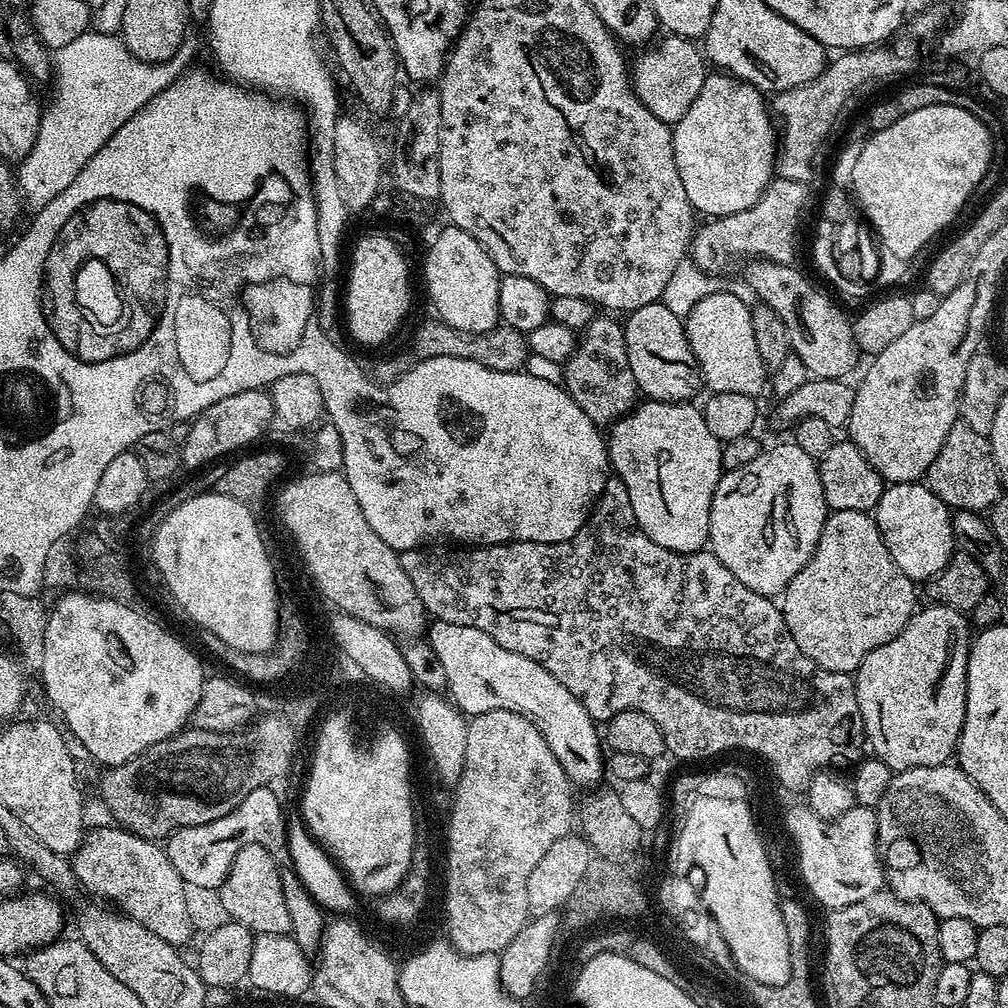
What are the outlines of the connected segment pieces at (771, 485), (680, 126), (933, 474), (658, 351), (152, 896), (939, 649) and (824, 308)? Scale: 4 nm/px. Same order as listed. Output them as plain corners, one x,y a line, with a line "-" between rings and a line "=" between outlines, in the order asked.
794,442
776,444
773,448
765,447
758,454
758,458
754,458
754,462
749,462
747,466
742,466
739,470
724,472
721,475
718,486
714,490
714,498
710,502
708,544
710,545
710,551
718,558
718,562
722,562
722,566
726,566
726,570
730,570
730,574
734,574
734,578
738,578
738,582
742,582
742,586
750,586
750,590
754,590
758,594
769,598
776,598
783,593
784,587
792,581
794,574
798,574
798,570
802,570
802,566
806,566
806,562
810,562
810,558
820,541
822,526
828,521
829,515
830,509
826,498
822,494
822,478
820,477
820,465
818,461
810,458
810,454
804,453
=
723,70
713,73
713,76
712,73
705,75
698,98
694,98
690,110
686,110
672,128
674,162
678,166
678,178
682,178
682,187
686,189
686,198
690,198
697,213
705,212
708,218
738,214
754,206
774,179
778,155
778,128
765,93
=
957,422
950,434
946,434
946,442
942,442
938,458
930,462
926,483
928,489
949,509
987,513
1002,495
1000,475
988,437
970,430
970,426
963,422
=
657,302
627,313
623,325
630,370
634,370
636,385
647,399
682,404
691,401
696,391
701,391
700,367
690,350
681,317
=
119,826
91,829
81,840
73,858
72,868
79,882
79,887
96,894
100,898
112,900
131,920
136,920
146,930
158,934
166,942
177,946
184,946
184,943
192,936
192,912
188,909
188,887
184,879
174,869
170,862
167,851
155,841
144,840
133,832
127,832
=
935,602
927,606
929,608
921,607
913,612
906,626
902,626
900,633
886,642
886,646
870,650
854,673
858,710
864,723
863,735
866,740
868,736
871,755
886,762
893,773
949,763
956,755
956,743
966,716
966,670
973,638
973,633
968,632
969,617
=
753,259
752,264
745,272
742,272
742,278
754,288
759,303
765,304
786,326
788,337
792,343
791,351
795,353
808,371
809,377
817,380
838,380
847,377
847,372
852,372
856,368
856,356
858,349
856,339
852,333
852,320
847,316
830,297
824,292
819,292
802,273
792,264
776,264
772,260

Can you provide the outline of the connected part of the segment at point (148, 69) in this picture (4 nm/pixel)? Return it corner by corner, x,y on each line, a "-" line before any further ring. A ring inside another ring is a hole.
95,30
83,32
74,42
68,43
67,46
55,49
52,56
52,70
54,79
52,84
52,97
48,100
48,108
43,109
40,125
38,126
38,138
34,138
34,146
30,154
26,154
24,160
18,164
18,183
23,199
33,204
33,209
39,210
50,202
50,198
58,198
74,178
114,138
118,126
122,126
138,110
142,110
158,94
162,94
173,82
176,77
185,71
188,56
187,51
181,50
172,57
171,60
165,60
163,64
147,64
134,54
128,52
128,47
124,45
123,39
119,35
111,36
102,34

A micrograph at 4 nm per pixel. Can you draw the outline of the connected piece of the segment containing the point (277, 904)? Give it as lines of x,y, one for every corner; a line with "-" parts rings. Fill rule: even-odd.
261,844
242,846
230,865
230,874
218,890
220,904
229,921
246,926
256,936
289,935
291,920
286,910
286,898
282,894
281,865
276,864
273,849
263,848

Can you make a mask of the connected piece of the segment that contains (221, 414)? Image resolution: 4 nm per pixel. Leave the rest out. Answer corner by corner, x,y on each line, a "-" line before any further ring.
251,388
238,394
230,394
230,398
222,398
214,402
190,423
190,438
182,446
182,464
185,469
203,469
219,456
228,456
247,444
252,444
271,424
274,424
276,411
272,405
272,397
267,391

